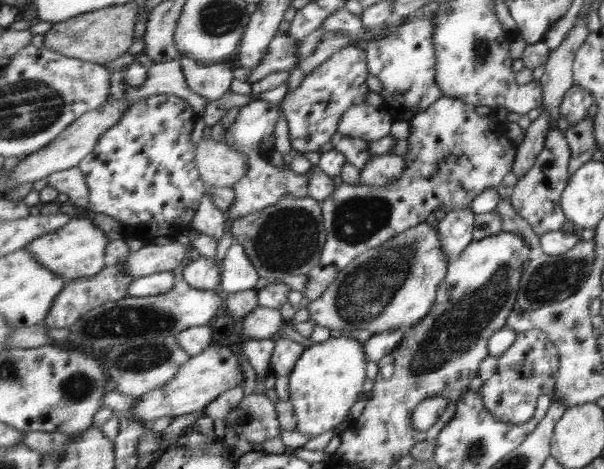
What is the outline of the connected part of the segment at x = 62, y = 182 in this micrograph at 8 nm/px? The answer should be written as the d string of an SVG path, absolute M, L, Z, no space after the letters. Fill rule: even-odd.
M78 167L53 174L48 179L48 185L69 195L70 200L77 206L85 207L89 204L91 190L88 188L87 178Z

